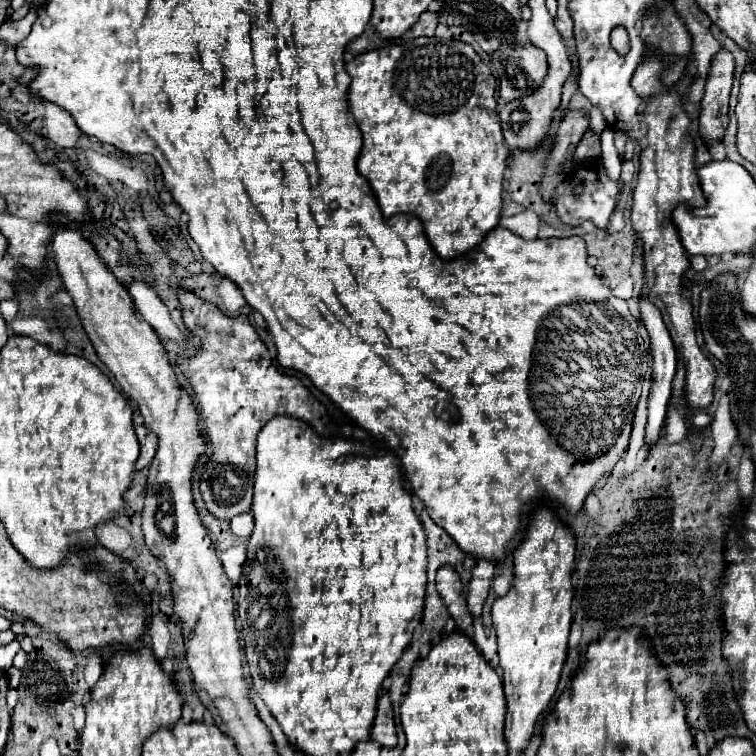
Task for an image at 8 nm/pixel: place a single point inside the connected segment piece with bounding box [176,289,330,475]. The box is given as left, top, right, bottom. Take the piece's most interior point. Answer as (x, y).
(237, 388)

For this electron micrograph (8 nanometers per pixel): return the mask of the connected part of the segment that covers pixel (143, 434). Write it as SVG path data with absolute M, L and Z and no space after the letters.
M144 425L136 427L136 435L138 435L138 441L140 441L140 457L136 461L136 469L144 469L154 459L158 443L156 443L156 435L150 433Z

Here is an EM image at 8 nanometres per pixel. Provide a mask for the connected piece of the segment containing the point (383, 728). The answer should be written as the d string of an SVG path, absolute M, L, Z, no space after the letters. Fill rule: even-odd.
M382 693L378 697L378 705L376 705L376 719L370 731L370 737L374 741L378 741L384 747L396 747L396 727L394 727L394 713L392 713L392 705L388 699L388 693Z

